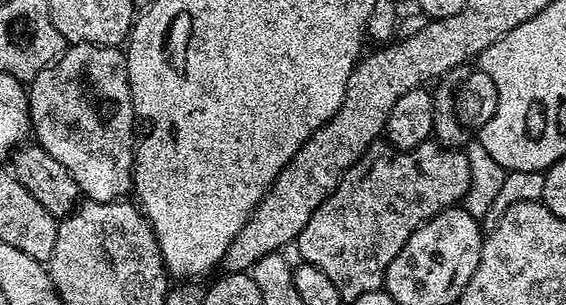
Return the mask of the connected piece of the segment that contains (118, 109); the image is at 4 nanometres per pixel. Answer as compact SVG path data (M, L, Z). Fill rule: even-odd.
M81 42L69 45L51 66L46 67L45 70L39 70L36 77L32 79L28 90L28 115L32 118L31 133L34 138L36 134L35 141L43 150L50 152L50 156L54 156L54 160L58 160L58 164L64 165L66 172L70 172L70 176L74 176L74 184L78 184L81 195L87 201L119 202L127 195L124 194L127 190L129 193L133 189L132 163L136 160L136 147L138 145L136 126L138 127L138 119L136 117L136 109L132 103L130 84L128 83L128 60L123 49L115 46L91 46Z

